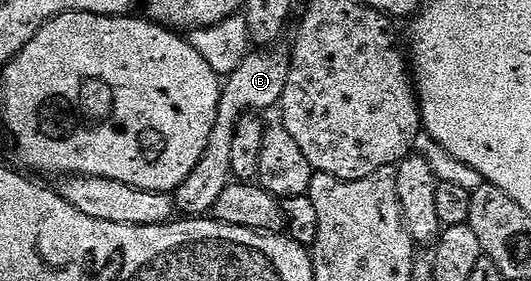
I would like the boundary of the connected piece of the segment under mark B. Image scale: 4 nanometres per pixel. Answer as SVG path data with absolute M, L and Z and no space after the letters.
M257 49L245 56L235 73L224 76L219 97L219 109L215 113L215 125L211 125L211 137L207 137L207 149L195 169L175 192L175 207L185 217L205 217L212 212L215 201L231 182L231 141L235 137L237 122L250 113L265 113L268 107L276 108L283 97L283 89L289 80L289 55L281 49Z

